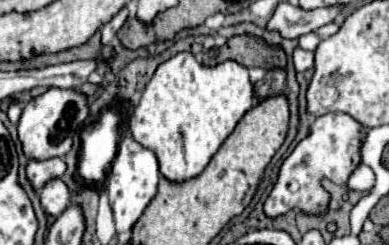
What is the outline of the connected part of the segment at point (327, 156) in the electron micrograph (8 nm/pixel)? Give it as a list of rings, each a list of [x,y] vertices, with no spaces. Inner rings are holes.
[[[327,113],[327,115],[317,117],[309,129],[309,135],[301,139],[291,151],[291,155],[283,161],[277,181],[273,185],[273,191],[269,193],[263,205],[265,215],[275,219],[293,209],[299,209],[301,213],[311,215],[311,217],[325,215],[329,211],[331,195],[321,185],[323,173],[329,173],[329,179],[337,185],[347,183],[353,169],[361,163],[359,149],[361,149],[363,139],[365,139],[363,127],[359,127],[359,123],[355,123],[345,113]]]

